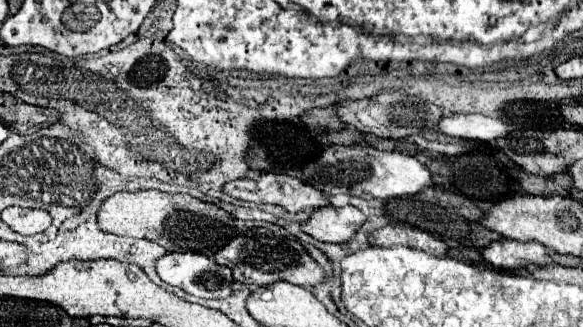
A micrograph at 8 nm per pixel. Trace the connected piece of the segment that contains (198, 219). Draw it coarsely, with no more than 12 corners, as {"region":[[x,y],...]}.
{"region":[[114,193],[104,233],[206,257],[232,217],[184,193]]}

